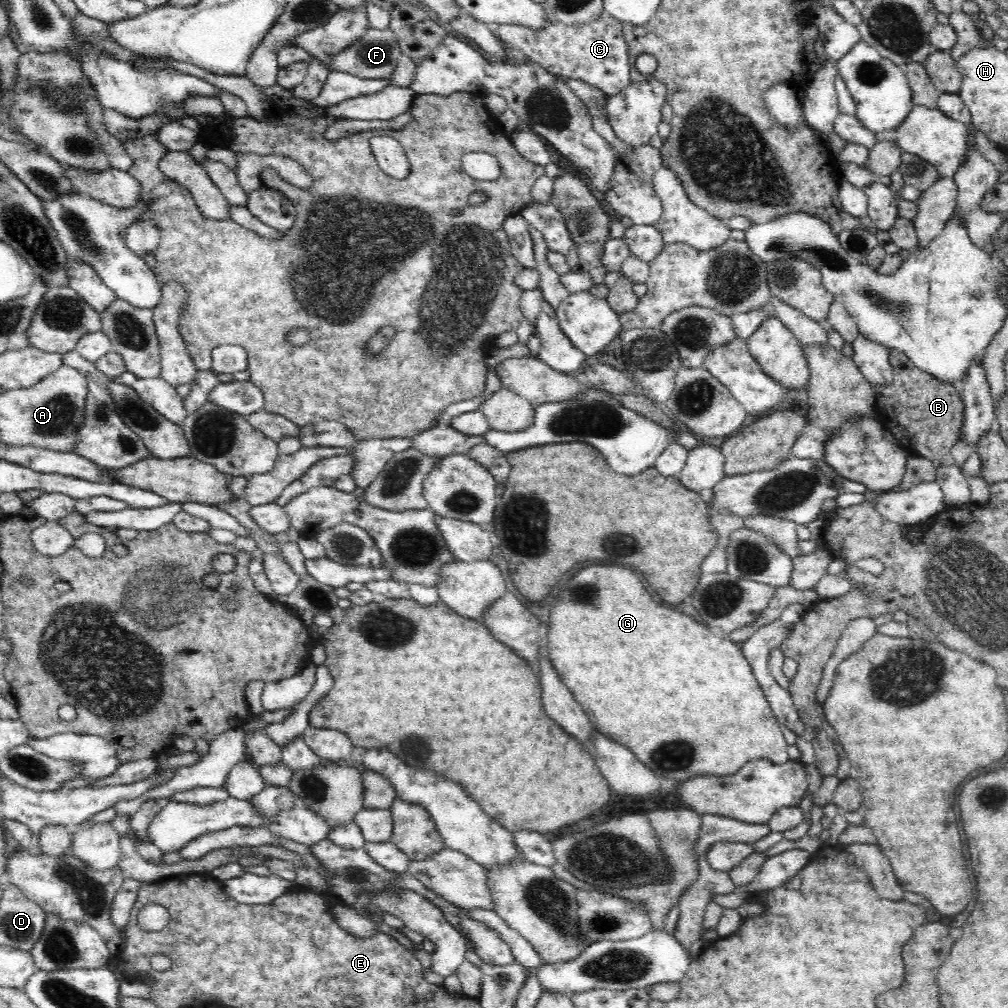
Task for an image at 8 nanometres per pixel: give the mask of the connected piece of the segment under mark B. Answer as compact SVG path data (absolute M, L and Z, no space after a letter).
M889 349L889 359L893 368L892 384L874 388L879 418L908 454L931 460L937 469L954 465L950 450L959 440L965 411L958 390L953 384L920 370L898 349Z

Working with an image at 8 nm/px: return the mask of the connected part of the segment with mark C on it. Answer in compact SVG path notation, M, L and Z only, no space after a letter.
M607 13L579 27L567 27L560 21L549 21L544 28L532 30L518 24L493 27L500 41L513 52L523 54L535 66L558 76L577 79L595 86L608 97L620 94L631 84L629 50L624 38L623 23Z

